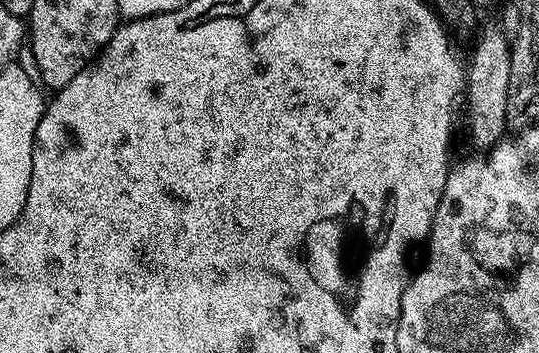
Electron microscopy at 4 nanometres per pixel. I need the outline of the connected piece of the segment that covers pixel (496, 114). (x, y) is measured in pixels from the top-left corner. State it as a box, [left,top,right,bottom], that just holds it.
[465,24,511,151]

